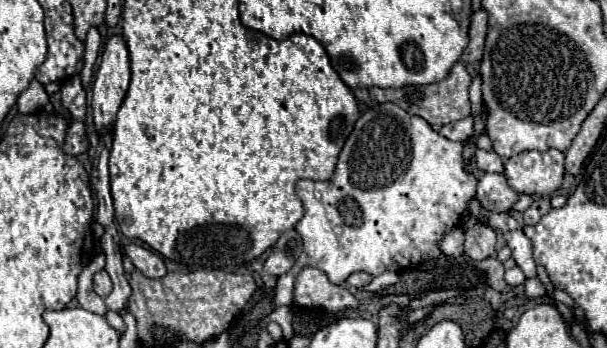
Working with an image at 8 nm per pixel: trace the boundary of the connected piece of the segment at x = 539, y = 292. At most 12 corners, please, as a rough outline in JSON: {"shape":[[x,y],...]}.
{"shape":[[538,278],[526,280],[526,296],[542,298],[546,288]]}

